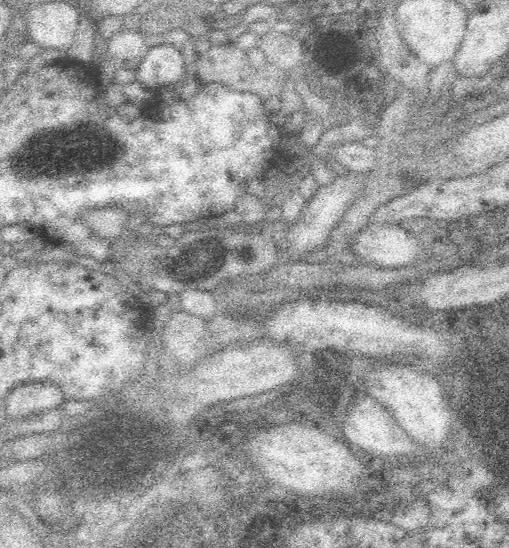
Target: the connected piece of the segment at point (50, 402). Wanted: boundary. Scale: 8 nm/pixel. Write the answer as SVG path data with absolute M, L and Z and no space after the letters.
M26 382L16 386L6 396L6 414L20 418L28 414L38 414L42 410L52 410L62 402L60 388L52 382Z

